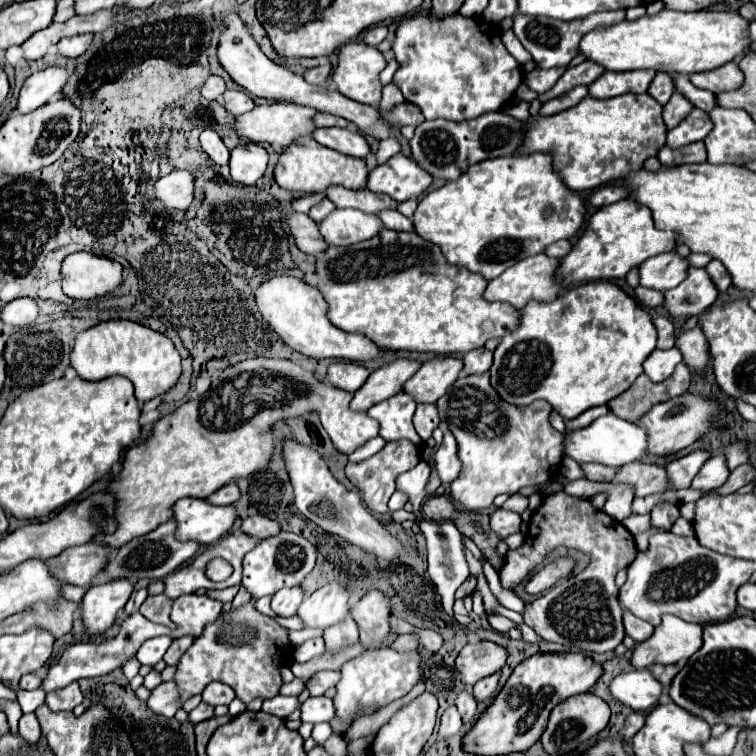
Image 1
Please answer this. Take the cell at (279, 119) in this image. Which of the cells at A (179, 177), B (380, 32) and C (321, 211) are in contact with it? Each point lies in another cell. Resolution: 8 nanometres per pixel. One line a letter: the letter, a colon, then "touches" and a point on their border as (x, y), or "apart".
A: apart
B: apart
C: apart

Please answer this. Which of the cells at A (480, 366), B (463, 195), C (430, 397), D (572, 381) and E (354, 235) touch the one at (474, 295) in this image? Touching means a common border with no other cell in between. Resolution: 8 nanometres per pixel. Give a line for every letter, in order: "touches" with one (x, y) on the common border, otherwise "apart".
A: touches (472, 349)
B: touches (447, 258)
C: touches (448, 355)
D: touches (512, 329)
E: touches (358, 241)

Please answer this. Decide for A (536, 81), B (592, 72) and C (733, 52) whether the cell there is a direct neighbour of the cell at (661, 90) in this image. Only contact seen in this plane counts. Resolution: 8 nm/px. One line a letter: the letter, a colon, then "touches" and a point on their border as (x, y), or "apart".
A: apart
B: apart
C: touches (663, 71)

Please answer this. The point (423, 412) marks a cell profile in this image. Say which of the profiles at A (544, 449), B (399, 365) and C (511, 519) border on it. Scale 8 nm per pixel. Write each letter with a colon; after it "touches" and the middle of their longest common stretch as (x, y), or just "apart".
A: touches (438, 413)
B: apart
C: apart

